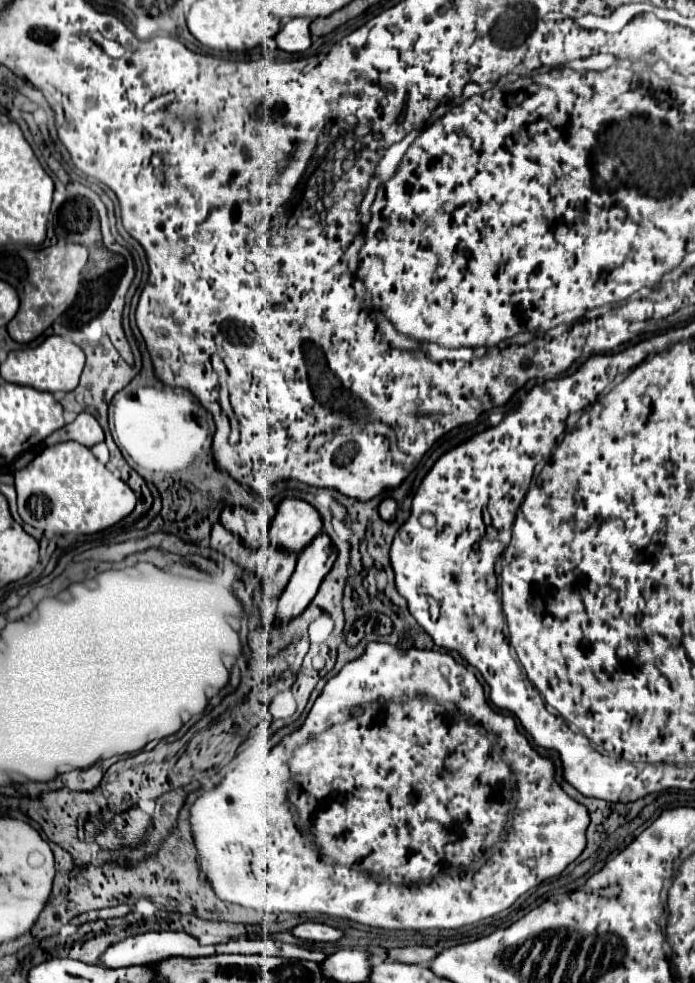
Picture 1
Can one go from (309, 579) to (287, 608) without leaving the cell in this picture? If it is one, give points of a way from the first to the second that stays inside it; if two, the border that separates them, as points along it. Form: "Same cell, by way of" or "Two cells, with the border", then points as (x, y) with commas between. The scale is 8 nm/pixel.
Same cell, by way of (296, 594)

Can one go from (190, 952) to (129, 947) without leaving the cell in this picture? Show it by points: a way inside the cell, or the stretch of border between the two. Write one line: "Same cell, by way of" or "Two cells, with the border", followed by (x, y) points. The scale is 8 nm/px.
Same cell, by way of (128, 950)

